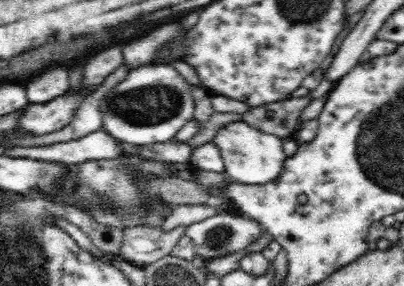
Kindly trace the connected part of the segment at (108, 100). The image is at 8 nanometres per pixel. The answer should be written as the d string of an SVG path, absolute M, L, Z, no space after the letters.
M152 64L129 71L127 78L121 81L101 101L103 130L112 137L130 143L130 145L151 145L164 143L174 138L178 131L194 117L194 99L190 84L170 64Z

